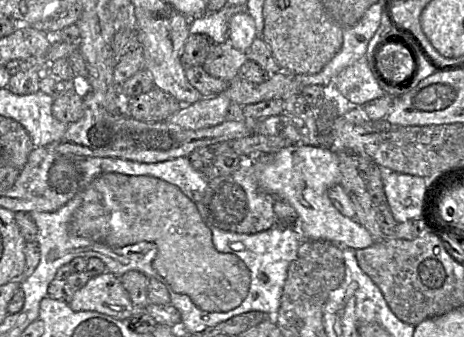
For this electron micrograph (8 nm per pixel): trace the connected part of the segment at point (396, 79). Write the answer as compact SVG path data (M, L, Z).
M402 41L385 42L376 55L376 66L391 86L402 85L407 79L414 64L415 55Z

